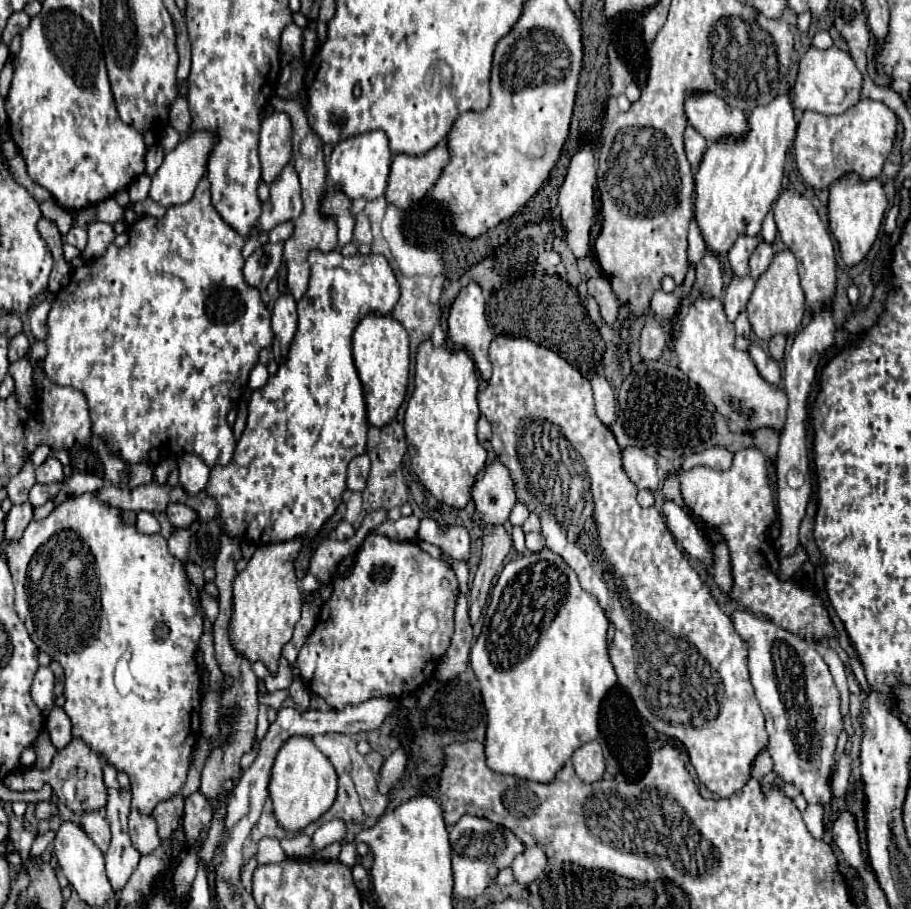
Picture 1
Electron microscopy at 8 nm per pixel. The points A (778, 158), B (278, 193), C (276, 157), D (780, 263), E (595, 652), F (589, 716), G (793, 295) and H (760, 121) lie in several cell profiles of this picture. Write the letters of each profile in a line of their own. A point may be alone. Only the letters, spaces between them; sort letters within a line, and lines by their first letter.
A H
B
C
D G
E F

